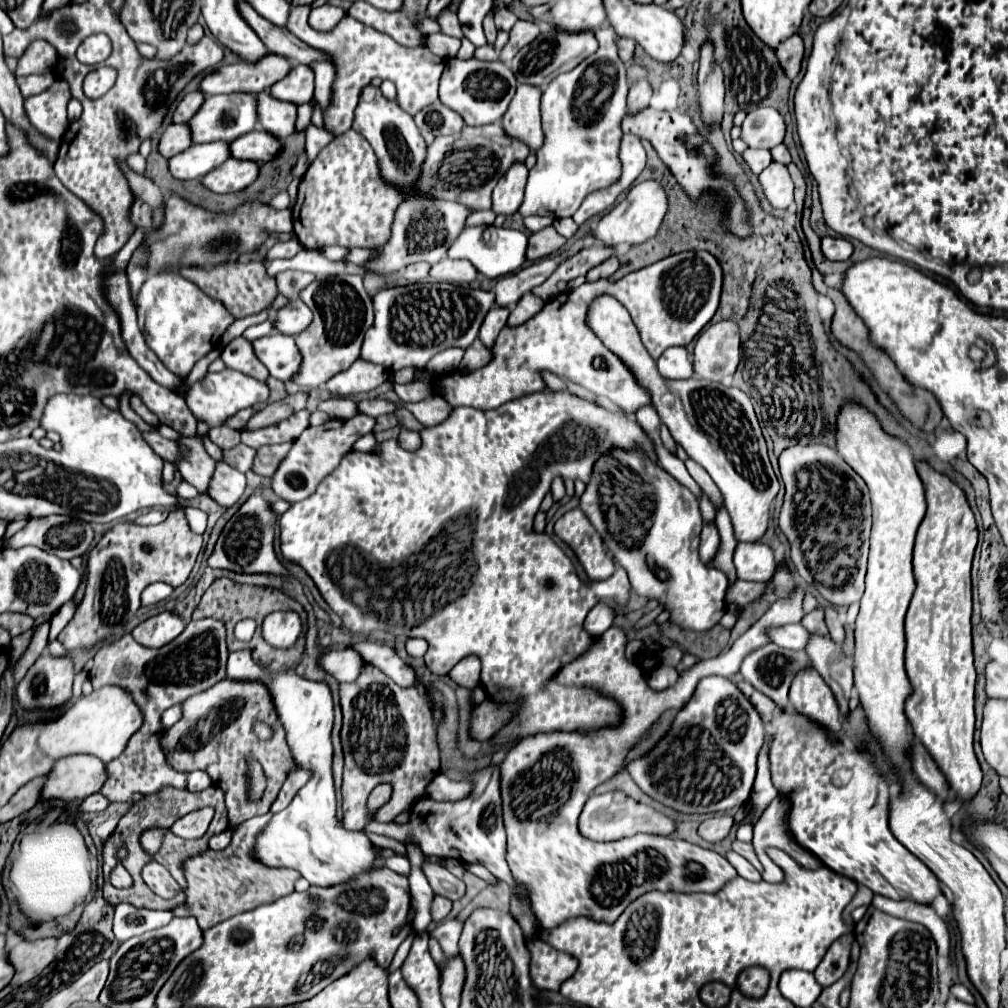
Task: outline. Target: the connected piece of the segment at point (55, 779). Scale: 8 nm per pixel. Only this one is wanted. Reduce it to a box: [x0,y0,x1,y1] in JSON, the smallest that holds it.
[42,755,108,799]

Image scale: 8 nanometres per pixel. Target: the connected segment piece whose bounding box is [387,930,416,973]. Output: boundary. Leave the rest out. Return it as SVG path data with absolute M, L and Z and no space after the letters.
M414 930L406 939L405 941L400 945L400 947L397 949L394 958L387 969L389 973L392 973L399 969L406 957L408 956L408 953L410 951L410 948L412 946L413 940L416 936L416 931Z

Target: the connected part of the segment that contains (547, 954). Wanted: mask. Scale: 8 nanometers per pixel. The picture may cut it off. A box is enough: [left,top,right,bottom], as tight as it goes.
[526,937,578,991]

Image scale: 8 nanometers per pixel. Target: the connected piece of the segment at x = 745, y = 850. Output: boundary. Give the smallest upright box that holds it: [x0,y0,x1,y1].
[736,841,762,871]

